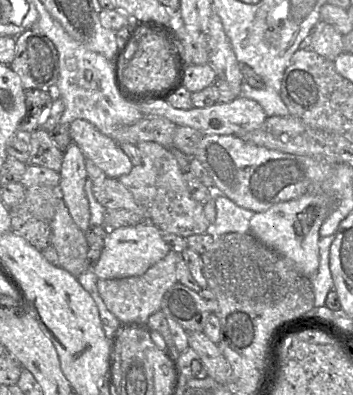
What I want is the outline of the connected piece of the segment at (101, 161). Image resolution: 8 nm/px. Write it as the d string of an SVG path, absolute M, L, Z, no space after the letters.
M74 120L69 124L69 134L84 157L91 160L108 178L118 179L130 173L133 168L131 160L119 144L101 133L90 122Z

